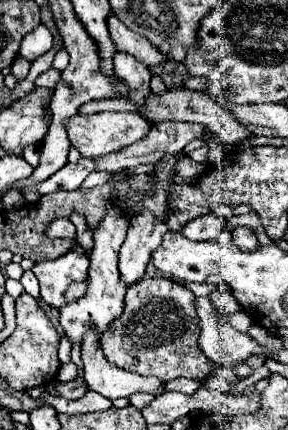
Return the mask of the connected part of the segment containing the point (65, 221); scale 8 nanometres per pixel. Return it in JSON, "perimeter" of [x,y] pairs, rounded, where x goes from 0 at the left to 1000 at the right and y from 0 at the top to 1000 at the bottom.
{"perimeter":[[[205,507],[177,516],[177,526],[156,540],[163,549],[184,549],[184,553],[253,553],[260,549],[260,530],[240,507]]]}

